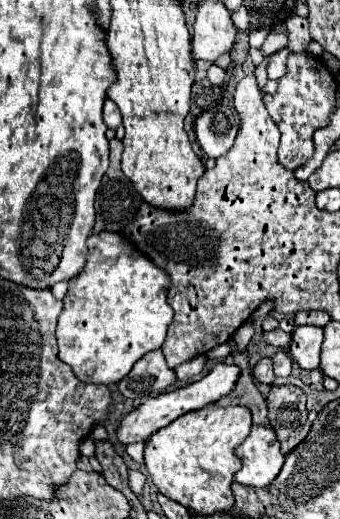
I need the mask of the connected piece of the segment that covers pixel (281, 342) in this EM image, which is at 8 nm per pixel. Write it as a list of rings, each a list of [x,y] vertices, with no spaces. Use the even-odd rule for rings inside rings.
[[[273,330],[273,332],[265,332],[265,340],[269,342],[269,344],[273,344],[273,346],[277,346],[277,348],[289,348],[289,344],[291,344],[291,336],[289,334],[285,334],[283,330]]]

